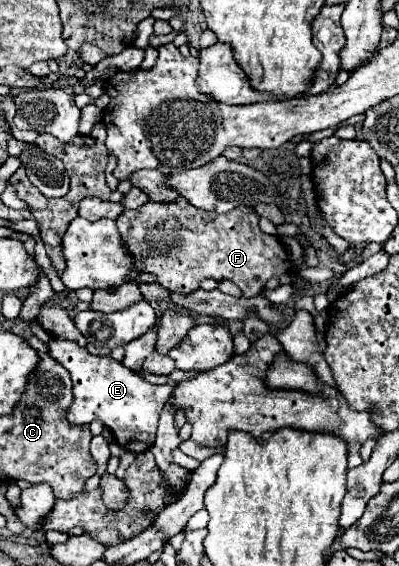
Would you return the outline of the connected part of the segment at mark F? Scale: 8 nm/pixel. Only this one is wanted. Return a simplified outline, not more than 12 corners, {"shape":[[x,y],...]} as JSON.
{"shape":[[241,205],[125,209],[135,269],[171,291],[229,279],[255,297],[289,251]]}

